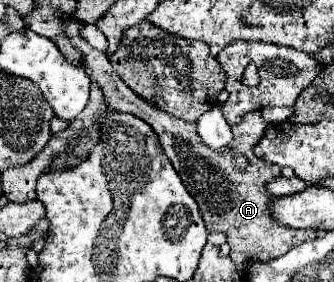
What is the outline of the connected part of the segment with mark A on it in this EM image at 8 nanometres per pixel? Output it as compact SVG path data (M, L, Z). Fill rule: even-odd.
M67 21L65 27L67 35L71 37L73 45L79 47L79 51L83 51L85 61L83 67L89 75L89 79L97 81L101 85L101 89L105 91L107 97L107 105L111 105L117 111L123 113L131 113L139 119L143 119L147 125L151 125L151 129L155 129L161 147L165 151L165 155L169 157L173 169L179 173L183 185L187 187L187 191L193 195L193 199L197 201L207 231L225 231L227 233L227 243L231 245L231 259L235 261L235 265L251 265L255 261L269 261L273 257L281 257L285 255L289 249L301 245L303 241L311 241L317 237L317 231L313 229L291 229L287 225L279 225L273 217L271 217L271 201L275 199L275 195L267 193L267 181L279 177L281 169L277 165L265 163L259 157L253 155L253 147L255 143L263 137L263 131L267 129L267 123L263 121L259 111L251 111L243 117L243 121L239 125L233 127L233 141L231 141L231 153L213 153L207 145L201 143L199 135L197 135L197 125L195 123L187 123L187 121L177 121L177 117L157 109L155 105L143 101L137 93L133 93L121 79L119 75L113 71L107 55L99 49L93 49L87 45L87 41L83 41L79 37L79 25L75 21ZM241 153L247 157L247 167L239 169L233 161L233 155Z

